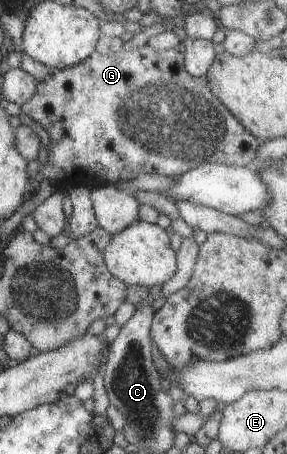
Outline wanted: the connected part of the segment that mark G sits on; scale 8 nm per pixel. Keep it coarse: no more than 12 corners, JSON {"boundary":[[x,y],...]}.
{"boundary":[[149,44],[76,65],[23,54],[47,132],[28,178],[105,187],[263,143]]}

